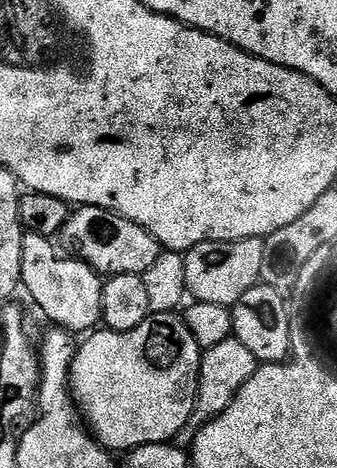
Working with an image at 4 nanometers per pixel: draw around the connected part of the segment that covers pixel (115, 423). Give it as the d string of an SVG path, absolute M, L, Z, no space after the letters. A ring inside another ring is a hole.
M176 313L151 314L138 323L138 327L121 333L101 328L79 342L70 374L72 400L83 424L109 451L127 451L150 443L171 442L178 431L188 425L194 411L201 356L200 344L194 335L190 335L190 327L186 327L183 316Z

